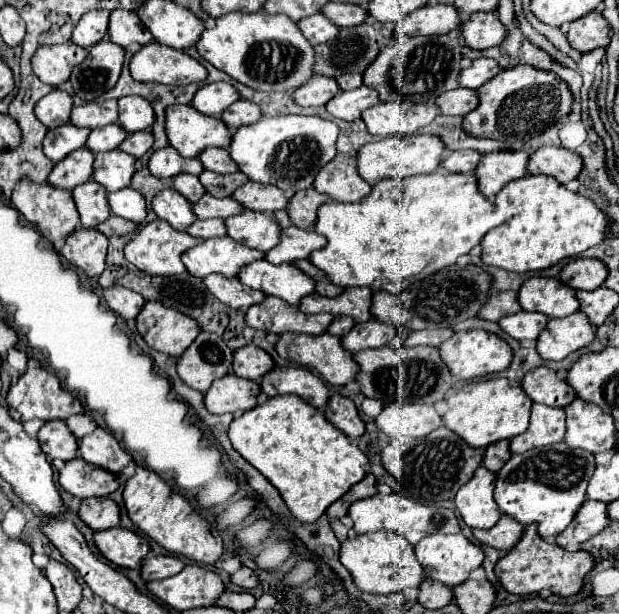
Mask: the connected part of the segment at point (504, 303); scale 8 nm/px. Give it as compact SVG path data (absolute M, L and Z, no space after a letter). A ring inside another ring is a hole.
M501 291L501 293L493 293L489 297L489 301L479 309L477 317L485 319L485 321L499 321L499 317L513 315L517 311L521 311L521 307L517 303L517 293L515 291Z

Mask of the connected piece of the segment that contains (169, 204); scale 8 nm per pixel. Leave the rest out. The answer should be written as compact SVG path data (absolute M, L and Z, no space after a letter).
M175 189L159 191L153 197L151 207L159 219L167 221L177 231L185 231L197 219L195 213L191 211L191 203Z

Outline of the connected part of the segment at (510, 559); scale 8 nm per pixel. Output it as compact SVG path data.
M525 525L519 543L505 557L497 561L495 575L497 581L503 585L503 589L513 595L529 595L529 593L539 593L543 589L549 589L561 597L569 597L579 593L583 585L583 577L589 573L591 567L593 567L593 557L587 551L569 553L559 545L543 541L537 533L537 525Z

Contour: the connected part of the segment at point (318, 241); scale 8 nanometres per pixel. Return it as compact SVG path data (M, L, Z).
M287 227L287 229L281 229L279 245L269 249L265 253L265 259L273 265L293 263L293 261L299 261L299 259L307 259L311 251L321 249L323 245L327 245L327 239L317 235L315 231Z

